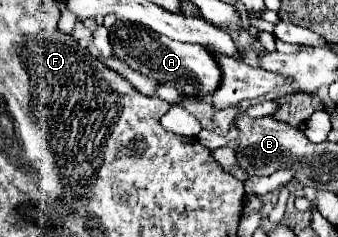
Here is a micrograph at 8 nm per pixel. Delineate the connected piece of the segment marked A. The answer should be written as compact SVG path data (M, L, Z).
M116 21L110 27L110 45L116 57L126 61L132 69L138 69L142 75L152 77L160 83L182 83L180 91L184 97L202 99L218 87L220 67L214 57L200 45L166 39L164 35L158 35L148 27L122 21Z

